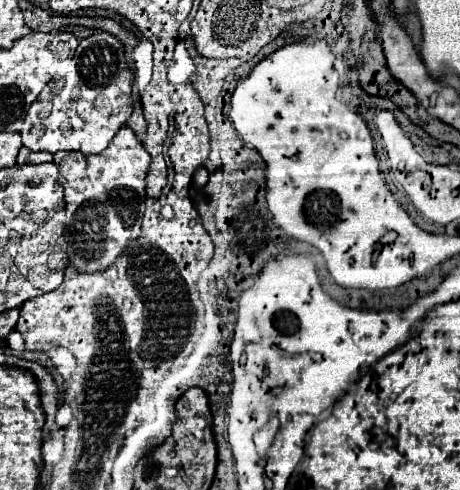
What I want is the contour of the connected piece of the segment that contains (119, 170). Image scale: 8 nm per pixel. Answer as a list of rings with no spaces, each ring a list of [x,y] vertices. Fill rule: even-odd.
[[[128,126],[120,128],[104,154],[54,154],[54,164],[60,170],[66,200],[64,238],[68,242],[68,262],[82,274],[106,270],[130,246],[130,242],[140,236],[146,198],[146,172],[150,162],[150,154]]]

